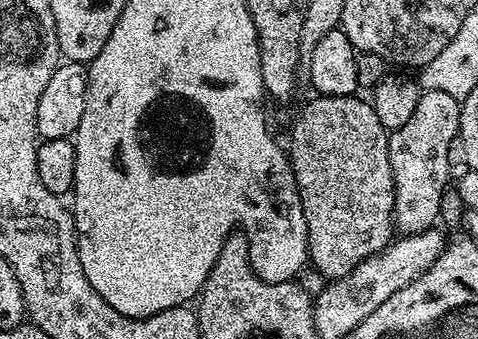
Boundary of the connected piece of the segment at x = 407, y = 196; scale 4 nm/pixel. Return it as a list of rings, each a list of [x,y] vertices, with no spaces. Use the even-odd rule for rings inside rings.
[[[425,90],[420,93],[418,104],[415,106],[414,113],[403,126],[389,132],[389,157],[391,158],[391,174],[393,175],[393,218],[396,227],[402,233],[423,232],[431,228],[431,226],[438,223],[438,216],[440,214],[440,202],[443,199],[443,194],[446,188],[450,187],[451,176],[449,180],[449,151],[455,148],[455,141],[458,139],[461,130],[461,104],[455,98],[451,98],[451,94],[443,94],[443,90]]]

